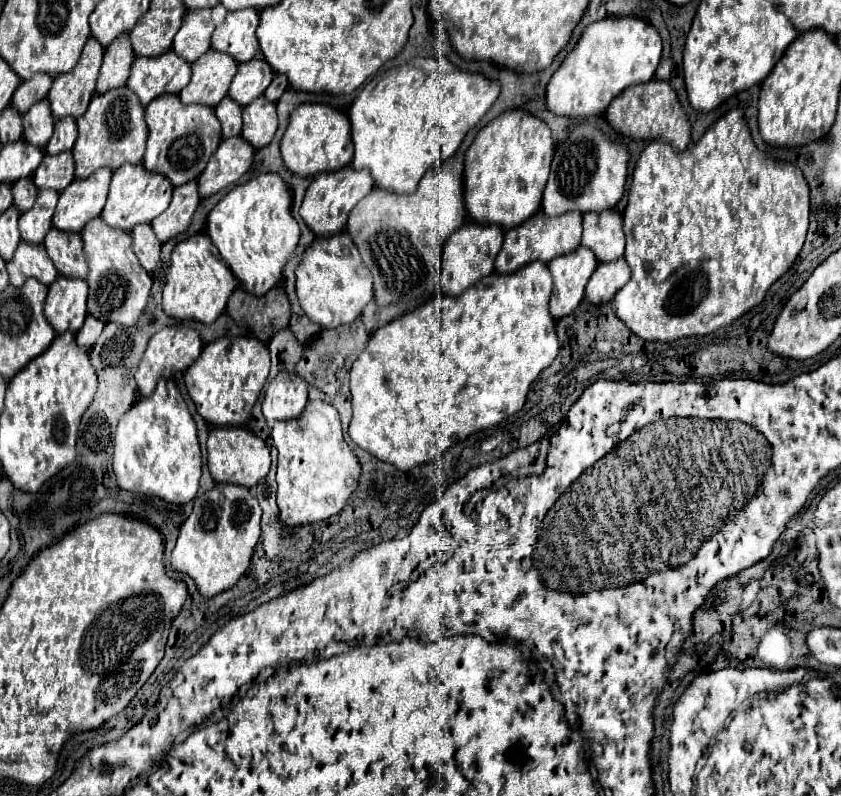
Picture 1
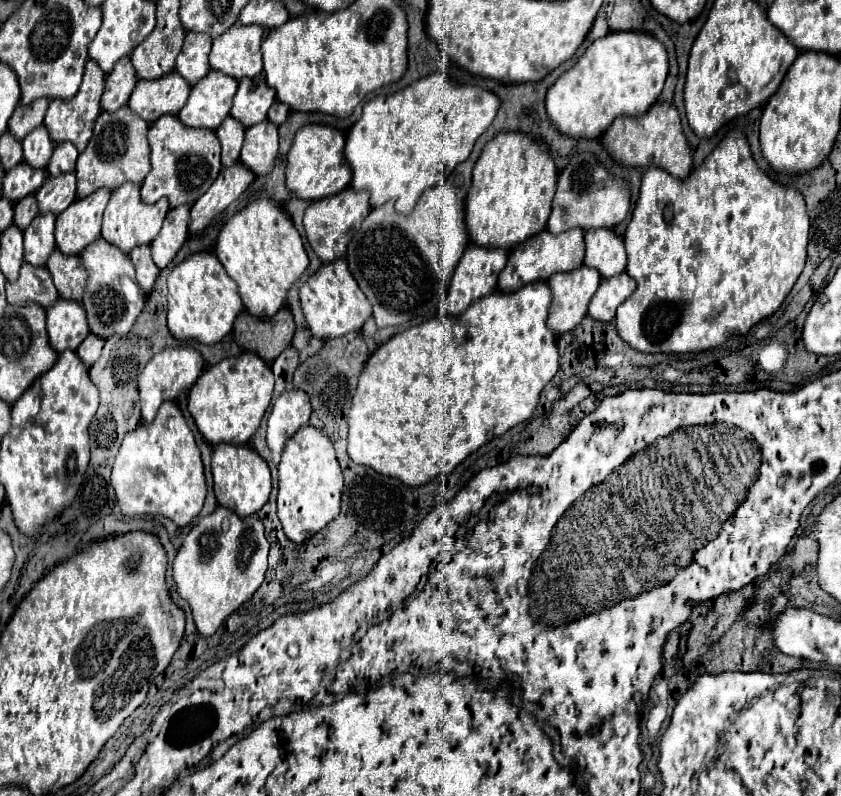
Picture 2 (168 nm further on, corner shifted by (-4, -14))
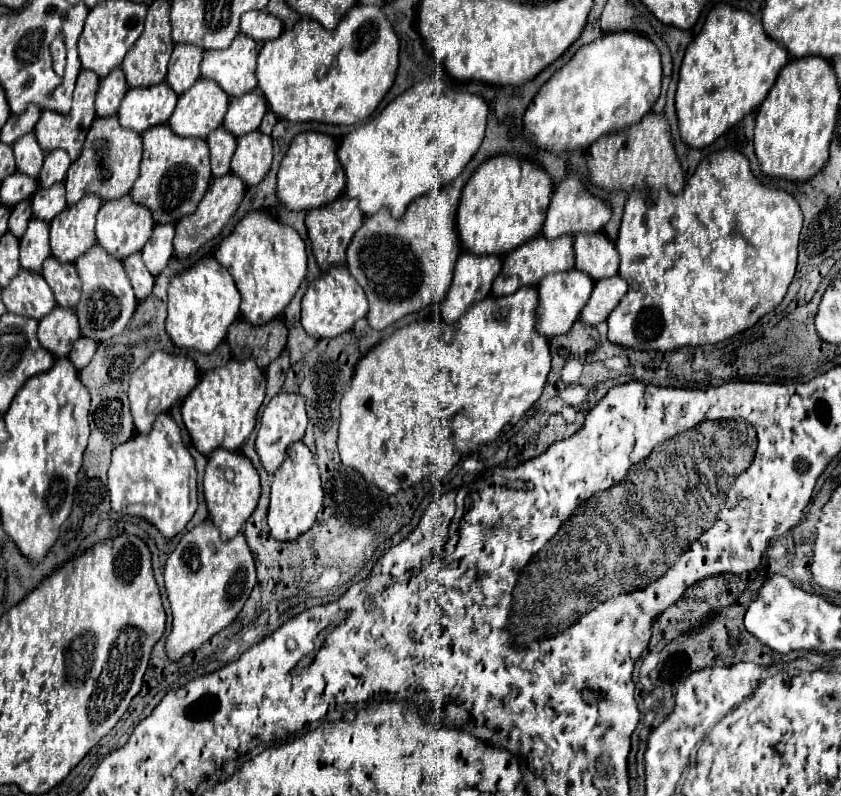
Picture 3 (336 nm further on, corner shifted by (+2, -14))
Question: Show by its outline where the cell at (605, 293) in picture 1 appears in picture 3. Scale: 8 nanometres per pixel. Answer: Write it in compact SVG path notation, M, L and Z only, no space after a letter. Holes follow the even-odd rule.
M612 276L612 278L598 280L594 284L590 300L582 308L580 318L590 326L606 322L610 312L616 308L616 304L626 294L626 288L628 288L628 284L626 284L626 280L622 276Z

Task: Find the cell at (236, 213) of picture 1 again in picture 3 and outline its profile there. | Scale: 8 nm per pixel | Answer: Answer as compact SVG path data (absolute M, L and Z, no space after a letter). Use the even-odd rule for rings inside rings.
M262 210L248 212L220 242L214 258L232 274L240 292L240 314L250 324L266 324L280 316L306 276L306 244L300 234Z

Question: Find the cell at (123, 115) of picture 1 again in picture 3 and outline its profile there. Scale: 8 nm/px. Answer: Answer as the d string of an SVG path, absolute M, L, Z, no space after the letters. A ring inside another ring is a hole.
M118 116L96 118L86 136L82 154L68 168L68 176L64 180L66 200L68 204L76 204L84 194L98 194L102 200L122 198L130 192L134 180L138 178L138 168L142 160L142 138L138 132L122 128Z

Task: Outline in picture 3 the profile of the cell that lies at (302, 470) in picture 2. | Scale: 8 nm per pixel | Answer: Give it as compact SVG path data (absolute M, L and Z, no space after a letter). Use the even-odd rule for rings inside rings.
M298 440L290 444L284 464L274 472L272 478L272 494L268 510L270 534L282 542L296 540L314 526L316 516L322 510L322 500L324 500L324 490L320 480L320 468L316 464L316 454L302 440Z

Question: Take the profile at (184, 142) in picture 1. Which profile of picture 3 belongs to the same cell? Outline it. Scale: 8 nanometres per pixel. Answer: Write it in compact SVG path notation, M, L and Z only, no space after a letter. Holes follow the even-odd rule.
M158 124L142 134L144 158L140 176L136 178L130 196L136 204L150 208L156 224L178 222L184 214L194 212L198 200L202 200L210 180L210 158L208 144L202 138L182 138L170 130L168 124Z

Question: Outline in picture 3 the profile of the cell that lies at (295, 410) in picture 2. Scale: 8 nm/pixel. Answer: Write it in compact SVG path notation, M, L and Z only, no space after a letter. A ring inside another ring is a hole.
M280 392L278 396L274 396L266 404L266 408L262 412L262 418L260 418L260 430L258 430L258 436L256 436L256 452L258 452L258 456L260 456L264 468L268 470L270 476L284 462L288 444L296 442L296 440L302 440L306 424L308 424L308 416L306 416L306 408L304 408L302 396Z

